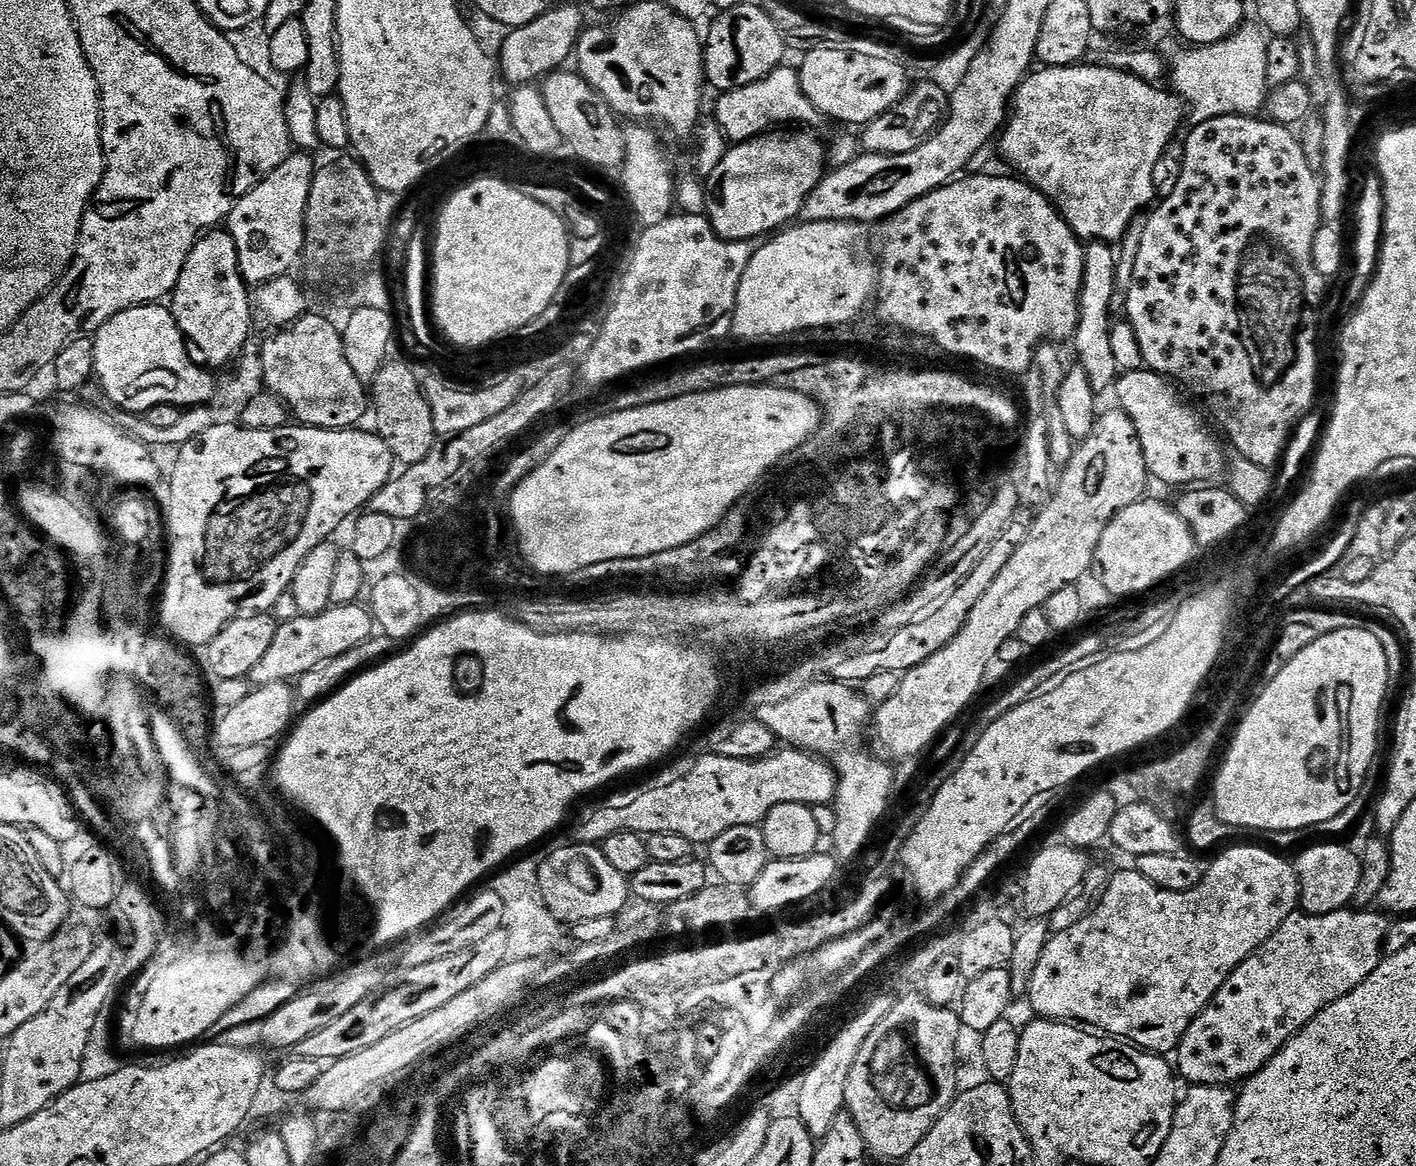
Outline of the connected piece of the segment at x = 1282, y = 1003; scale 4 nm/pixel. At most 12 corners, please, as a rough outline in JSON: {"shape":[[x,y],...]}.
{"shape":[[1383,911],[1293,914],[1174,1056],[1251,1078],[1386,955]]}

